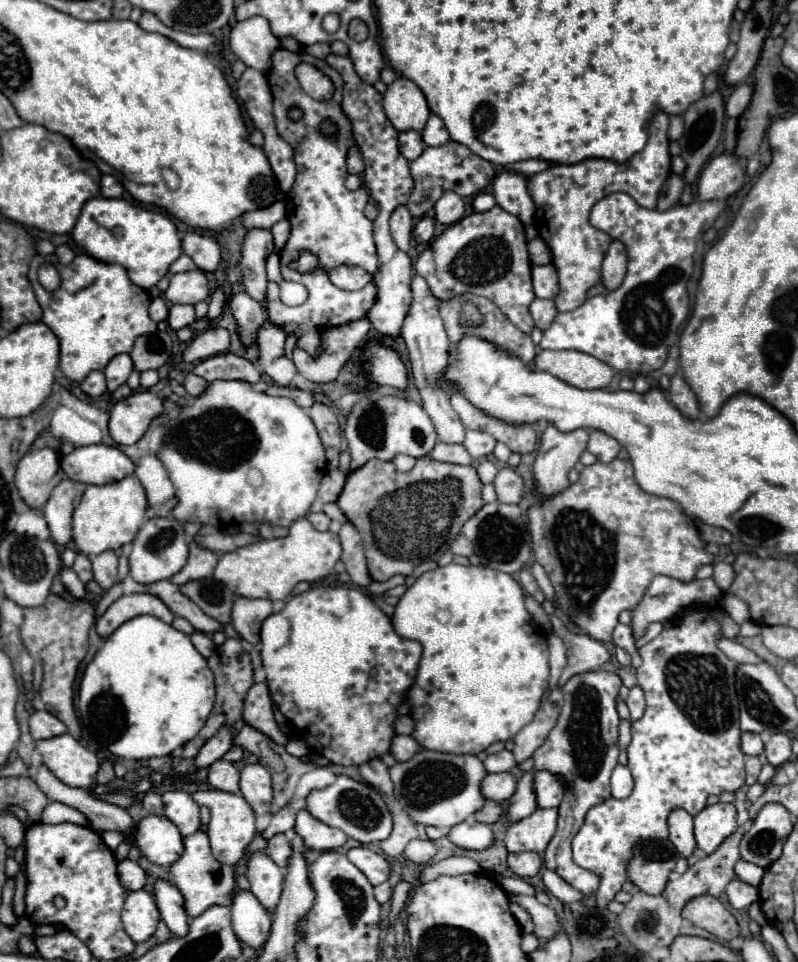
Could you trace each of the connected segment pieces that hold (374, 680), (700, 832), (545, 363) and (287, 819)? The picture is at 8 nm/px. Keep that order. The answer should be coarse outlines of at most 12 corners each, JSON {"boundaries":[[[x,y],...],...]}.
{"boundaries":[[[365,591],[261,627],[273,703],[335,765],[389,753],[423,649]],[[733,803],[695,815],[695,841],[707,855],[737,829]],[[539,351],[535,369],[579,389],[605,389],[607,363],[581,351]],[[305,799],[273,815],[263,831],[265,839],[293,829],[295,813],[305,809]]]}

